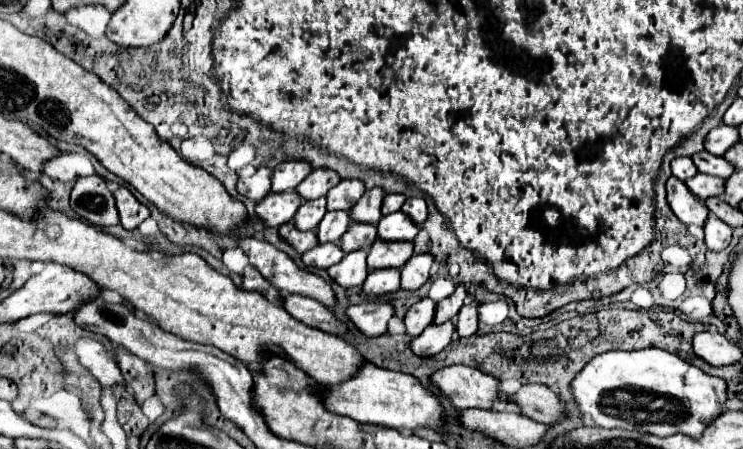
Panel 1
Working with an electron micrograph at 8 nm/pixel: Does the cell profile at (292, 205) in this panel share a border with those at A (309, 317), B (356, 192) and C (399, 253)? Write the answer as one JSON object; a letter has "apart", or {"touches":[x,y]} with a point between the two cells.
{"A":"apart","B":"apart","C":"apart"}

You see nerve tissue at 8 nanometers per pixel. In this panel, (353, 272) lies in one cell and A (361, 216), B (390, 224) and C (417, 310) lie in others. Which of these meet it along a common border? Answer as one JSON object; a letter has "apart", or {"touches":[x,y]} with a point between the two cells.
{"A":"apart","B":"apart","C":"apart"}

